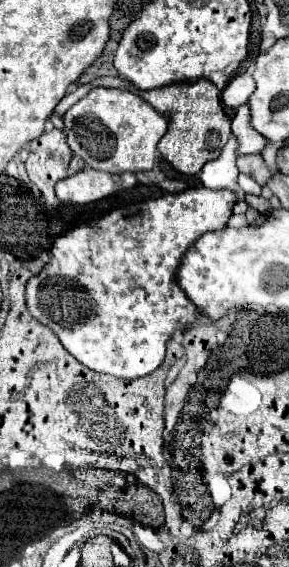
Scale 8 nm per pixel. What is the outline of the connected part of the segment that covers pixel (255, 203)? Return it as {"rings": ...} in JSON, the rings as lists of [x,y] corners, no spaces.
{"rings":[[[246,194],[245,201],[250,207],[256,209],[260,214],[270,214],[272,211],[269,201],[264,199],[262,196]]]}

